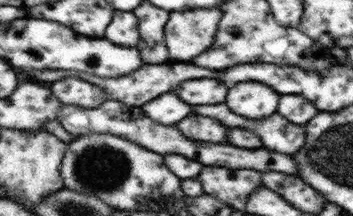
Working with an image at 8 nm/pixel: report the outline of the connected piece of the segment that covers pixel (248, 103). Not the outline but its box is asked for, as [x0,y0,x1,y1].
[228,81,280,119]

